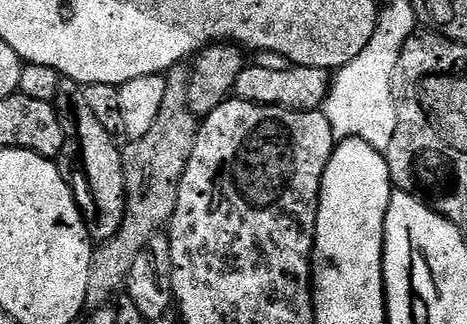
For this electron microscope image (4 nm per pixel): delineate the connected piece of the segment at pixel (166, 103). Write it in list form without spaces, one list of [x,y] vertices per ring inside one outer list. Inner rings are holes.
[[[186,63],[179,64],[176,68],[166,73],[167,85],[165,86],[165,99],[161,101],[161,110],[157,114],[157,122],[153,122],[149,134],[140,140],[133,140],[122,149],[123,173],[125,174],[125,194],[127,195],[127,213],[121,222],[121,230],[112,240],[102,241],[91,253],[91,269],[89,270],[89,290],[87,291],[87,308],[108,307],[126,289],[129,270],[133,270],[133,261],[137,254],[145,250],[145,246],[154,236],[160,235],[170,225],[177,198],[181,178],[185,174],[185,166],[189,162],[189,154],[193,154],[193,146],[197,142],[200,117],[193,114],[189,108],[189,80],[192,69]]]

